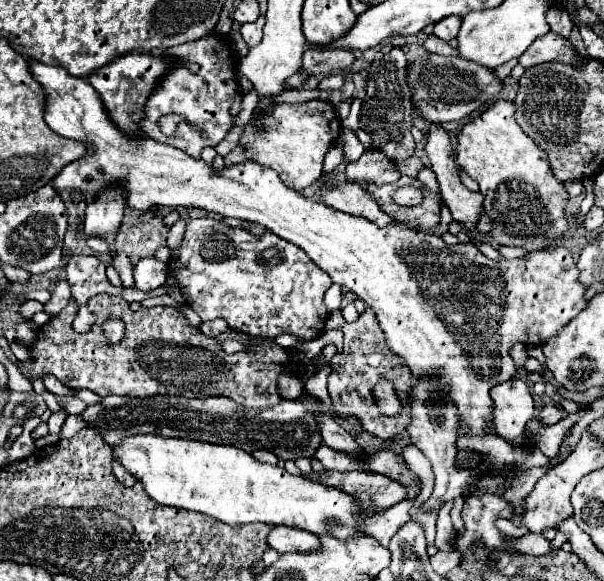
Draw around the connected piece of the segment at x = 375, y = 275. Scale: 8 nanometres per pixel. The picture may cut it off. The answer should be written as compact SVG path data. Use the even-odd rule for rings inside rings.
M28 59L28 65L30 65L32 77L34 77L34 79L40 83L40 87L44 89L44 121L46 121L46 125L48 125L54 133L58 133L60 137L74 139L74 141L82 141L82 143L86 145L84 157L76 159L74 163L70 163L68 167L64 167L60 175L54 177L52 185L54 185L56 191L62 191L62 189L72 189L72 191L76 191L76 189L78 189L78 191L82 191L82 193L96 195L100 189L104 189L104 187L108 187L108 185L112 185L112 183L118 183L118 185L122 185L122 187L128 191L128 207L134 209L134 211L148 211L152 205L174 207L174 209L176 209L176 207L206 209L206 211L218 213L218 215L222 215L222 217L236 217L236 219L250 221L250 223L260 225L260 227L272 231L274 235L278 235L278 237L282 237L282 239L286 239L286 241L290 241L290 243L294 243L294 245L298 245L298 247L302 247L302 249L306 251L306 255L308 255L320 269L324 269L324 271L332 277L334 283L338 283L338 285L346 287L348 291L356 293L368 307L372 307L372 309L376 311L378 323L380 323L380 327L382 327L382 331L384 331L384 335L386 335L386 341L388 341L390 349L392 349L396 355L400 355L402 361L408 363L408 367L410 367L410 371L412 371L412 375L414 375L416 379L418 379L418 377L424 377L424 375L428 375L428 377L440 377L444 383L450 385L452 399L454 399L456 407L460 409L460 421L466 421L466 425L470 427L472 435L486 435L486 433L490 433L490 423L492 423L492 399L490 399L490 395L488 395L490 387L496 385L496 383L508 381L508 379L512 379L512 377L516 375L514 361L512 361L512 357L510 357L510 353L508 353L510 347L512 347L514 343L518 343L518 341L522 341L522 343L526 343L526 345L540 345L540 343L544 343L546 339L554 337L572 317L576 317L576 315L588 305L588 299L584 297L586 287L580 285L580 281L578 281L580 271L578 271L578 267L576 267L576 263L574 263L572 253L570 253L568 249L564 249L564 247L534 251L534 253L532 253L530 257L526 257L526 259L512 259L512 261L502 259L502 261L492 261L492 259L486 259L486 257L474 247L474 243L446 245L446 243L442 241L442 237L428 235L428 233L422 233L422 231L412 231L412 229L406 229L404 225L388 225L388 227L372 225L370 221L364 221L362 217L352 217L352 215L348 215L348 213L336 211L336 209L332 209L332 207L328 207L328 205L324 205L324 203L316 203L316 201L304 197L302 193L298 193L298 191L294 191L294 189L288 189L288 187L280 181L278 173L274 173L272 169L268 169L268 167L264 167L264 165L258 165L256 161L244 161L244 163L240 163L240 165L232 165L232 167L224 167L224 169L216 171L212 165L204 163L202 159L190 157L188 153L184 153L182 149L176 149L176 147L172 147L172 145L158 143L158 141L154 141L154 139L150 139L150 137L138 137L138 139L128 137L128 135L120 133L120 131L116 129L116 125L112 125L112 121L108 119L108 113L104 113L104 105L100 105L100 97L98 97L96 89L92 89L92 85L90 85L86 79L82 79L82 77L72 77L64 67L50 67L50 65L44 65L44 63L40 63L40 61L32 61L32 59Z

